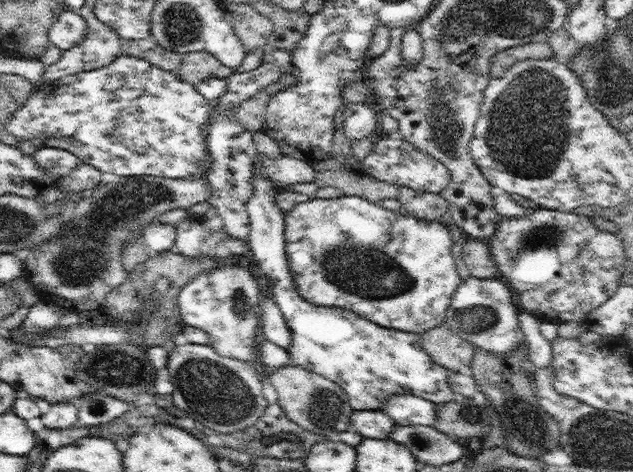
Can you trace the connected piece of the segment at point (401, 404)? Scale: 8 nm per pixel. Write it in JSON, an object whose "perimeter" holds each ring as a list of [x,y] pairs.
{"perimeter":[[[392,395],[380,409],[399,425],[433,426],[436,420],[435,404],[416,395]]]}

